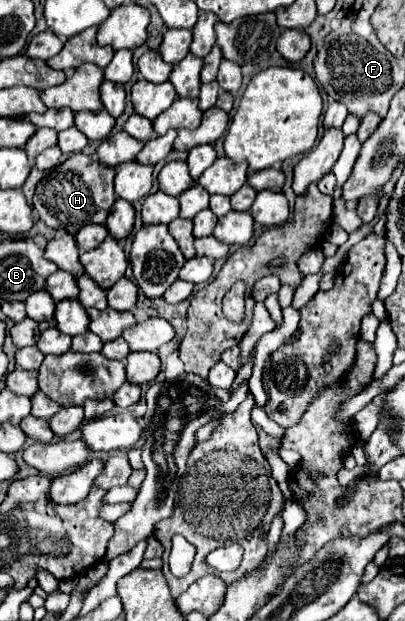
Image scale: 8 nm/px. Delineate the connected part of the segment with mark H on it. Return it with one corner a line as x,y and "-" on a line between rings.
81,152
69,156
63,164
53,168
39,184
33,196
33,206
37,208
41,220
49,228
65,228
69,234
75,234
81,226
97,222
103,224
113,202
113,176
115,170
93,160
91,156
85,156

